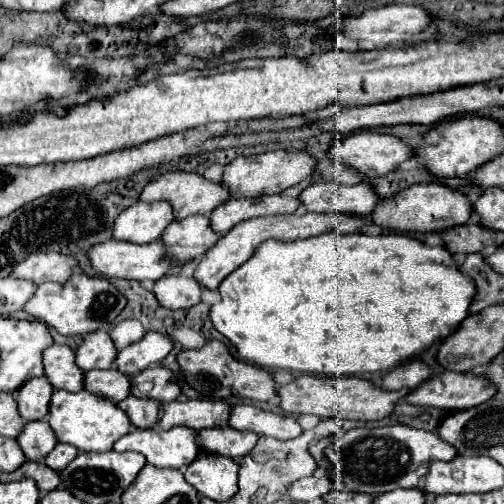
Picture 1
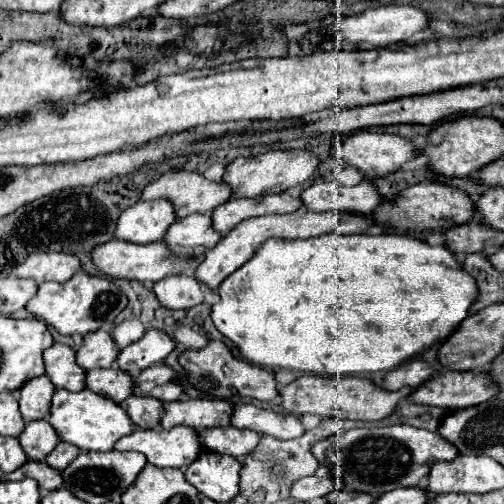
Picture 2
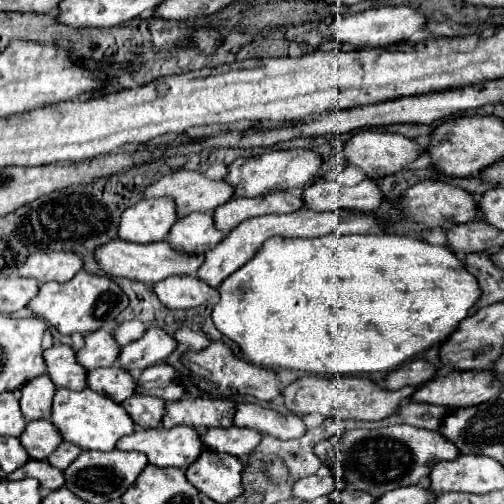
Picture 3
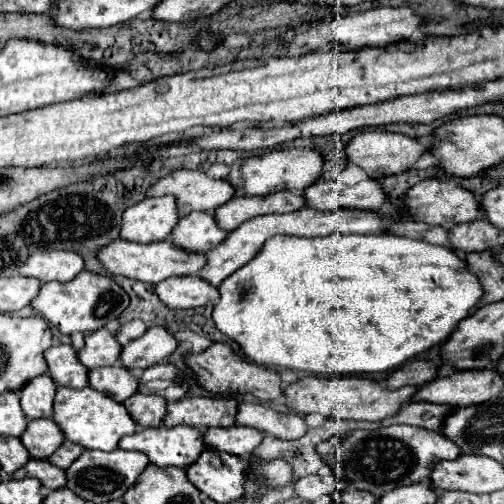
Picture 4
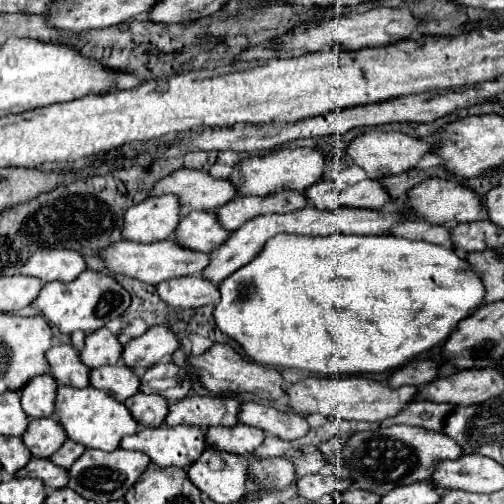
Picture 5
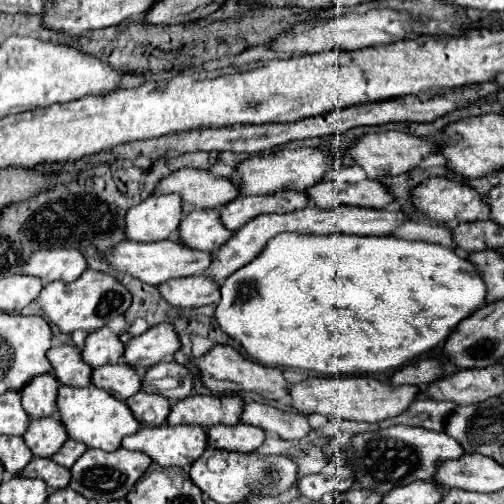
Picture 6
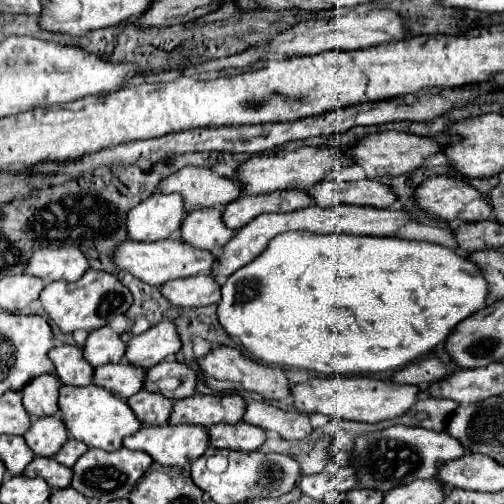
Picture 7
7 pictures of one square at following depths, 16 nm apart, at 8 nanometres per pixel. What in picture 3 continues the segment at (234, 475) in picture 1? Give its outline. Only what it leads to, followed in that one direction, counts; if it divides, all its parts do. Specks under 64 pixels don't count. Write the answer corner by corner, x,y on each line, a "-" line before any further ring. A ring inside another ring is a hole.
204,450
200,458
188,466
186,480
204,496
216,502
228,502
242,492
240,468
244,468
242,460

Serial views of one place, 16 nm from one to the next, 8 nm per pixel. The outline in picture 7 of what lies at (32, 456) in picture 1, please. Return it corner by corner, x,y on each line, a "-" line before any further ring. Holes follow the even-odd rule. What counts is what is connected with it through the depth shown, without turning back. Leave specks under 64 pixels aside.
58,416
36,418
24,434
24,440
36,456
50,458
58,452
60,446
64,446
64,442
68,440
68,432
64,432
64,424
60,424

